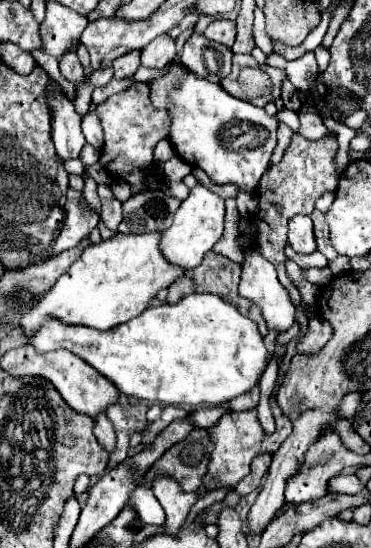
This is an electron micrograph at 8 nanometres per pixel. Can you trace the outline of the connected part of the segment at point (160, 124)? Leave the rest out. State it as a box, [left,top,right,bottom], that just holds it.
[95,83,169,193]

